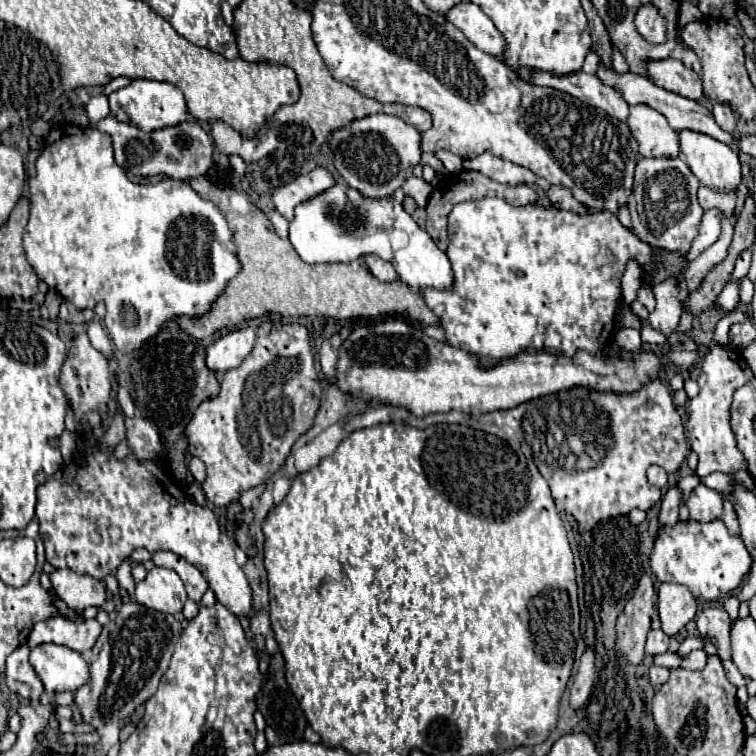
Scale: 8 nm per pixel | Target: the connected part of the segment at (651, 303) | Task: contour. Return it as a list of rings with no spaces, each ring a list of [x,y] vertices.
[[[642,285],[642,288],[638,290],[638,302],[644,304],[652,312],[652,308],[656,306],[656,300],[654,300],[654,294],[650,286]]]

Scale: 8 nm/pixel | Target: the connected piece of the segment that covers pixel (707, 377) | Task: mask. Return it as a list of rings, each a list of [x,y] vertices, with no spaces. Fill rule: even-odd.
[[[722,344],[708,346],[698,376],[700,394],[696,398],[690,398],[686,406],[688,410],[686,438],[690,442],[690,448],[698,454],[698,466],[696,466],[698,476],[708,476],[716,470],[724,474],[734,474],[744,468],[744,456],[736,446],[736,436],[730,426],[730,404],[736,388],[748,384],[752,378],[754,374],[738,350],[724,348]],[[738,362],[742,362],[742,366]]]

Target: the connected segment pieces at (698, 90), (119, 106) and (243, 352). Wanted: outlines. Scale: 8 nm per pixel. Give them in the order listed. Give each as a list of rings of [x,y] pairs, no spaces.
[[[646,60],[646,74],[658,86],[668,88],[680,96],[698,100],[702,96],[702,78],[686,68],[680,60]]]
[[[134,80],[130,86],[114,90],[108,96],[110,102],[110,114],[126,124],[132,124],[140,128],[142,132],[152,132],[160,128],[168,128],[172,124],[180,124],[188,120],[188,108],[184,102],[184,94],[180,88],[168,82],[158,82],[158,80]]]
[[[250,326],[220,336],[206,350],[208,368],[220,376],[230,368],[240,366],[242,360],[250,354],[254,340],[256,340],[256,334],[254,334],[254,328],[250,328]]]

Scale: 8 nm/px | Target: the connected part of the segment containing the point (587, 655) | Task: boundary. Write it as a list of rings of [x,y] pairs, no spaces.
[[[588,646],[580,658],[580,666],[578,666],[578,674],[574,678],[572,690],[570,690],[570,704],[572,708],[580,708],[588,702],[592,684],[594,684],[594,646]]]

